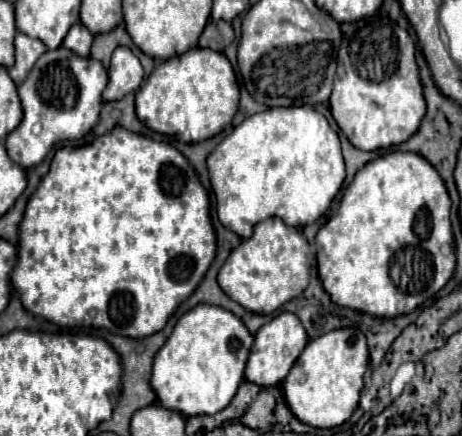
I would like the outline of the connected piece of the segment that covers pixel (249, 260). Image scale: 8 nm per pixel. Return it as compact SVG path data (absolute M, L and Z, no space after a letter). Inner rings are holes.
M279 217L261 221L249 239L231 251L225 265L219 269L217 281L221 289L241 307L253 313L271 315L283 303L299 297L309 285L309 243L301 229L285 225Z

